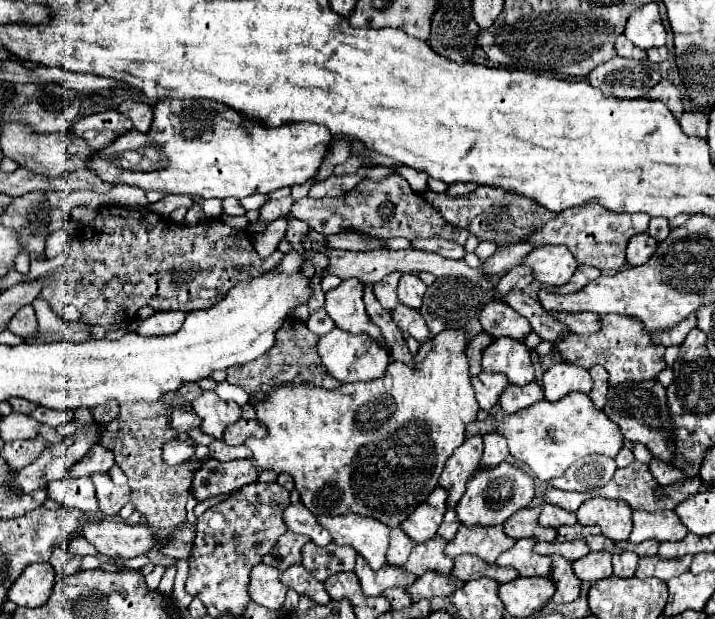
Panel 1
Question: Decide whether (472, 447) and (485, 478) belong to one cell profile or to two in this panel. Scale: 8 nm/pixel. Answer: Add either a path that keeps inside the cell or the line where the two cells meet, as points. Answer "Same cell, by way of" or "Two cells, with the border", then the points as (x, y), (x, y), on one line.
Two cells, with the border (455, 508), (462, 495), (466, 492), (466, 485), (470, 477), (481, 466)

